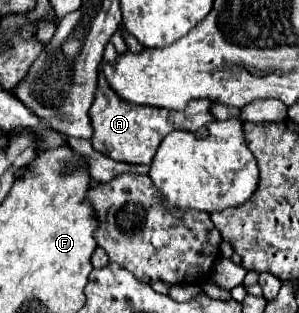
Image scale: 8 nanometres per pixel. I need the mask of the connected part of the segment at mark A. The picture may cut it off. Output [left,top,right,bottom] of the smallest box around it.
[90,75,214,165]

